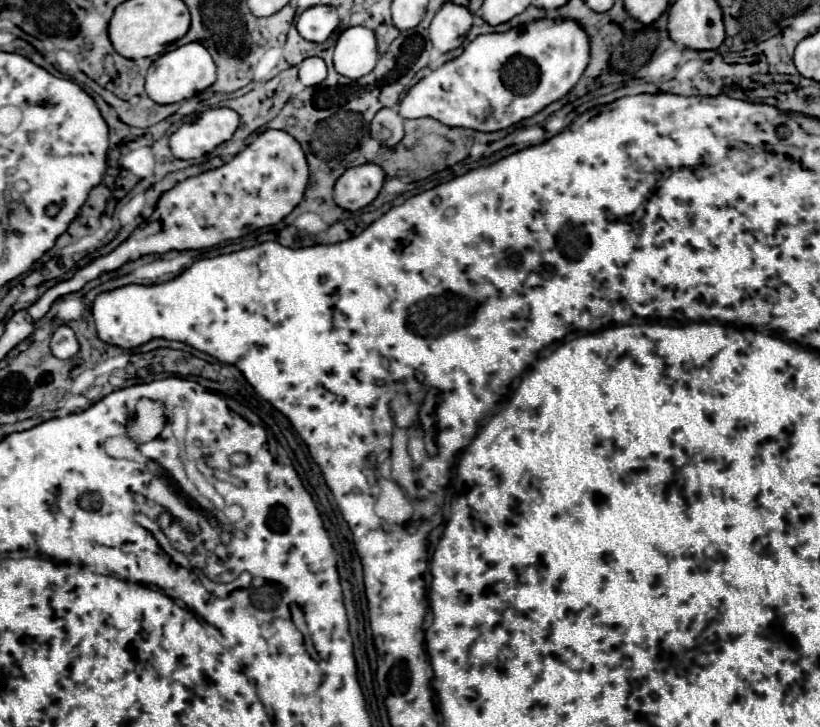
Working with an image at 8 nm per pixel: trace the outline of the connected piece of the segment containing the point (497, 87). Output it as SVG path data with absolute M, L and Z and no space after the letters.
M532 21L524 29L480 35L464 53L418 81L402 99L404 119L432 117L448 127L500 131L568 95L590 57L588 35L576 21Z

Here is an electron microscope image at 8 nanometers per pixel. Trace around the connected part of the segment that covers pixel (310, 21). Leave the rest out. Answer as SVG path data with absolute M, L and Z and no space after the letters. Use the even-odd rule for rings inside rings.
M316 5L316 7L310 7L306 9L296 27L298 27L298 33L306 39L306 41L312 41L312 43L322 43L326 41L332 31L338 27L338 13L336 9L328 7L328 5Z

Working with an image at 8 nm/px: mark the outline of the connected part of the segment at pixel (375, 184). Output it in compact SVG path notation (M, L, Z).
M366 163L346 169L336 181L334 201L346 211L358 211L370 205L384 185L384 171L378 165Z

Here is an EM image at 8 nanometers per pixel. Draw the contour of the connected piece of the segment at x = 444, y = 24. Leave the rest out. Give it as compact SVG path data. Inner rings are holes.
M446 3L430 23L430 41L440 53L460 47L472 27L472 15L466 7Z

